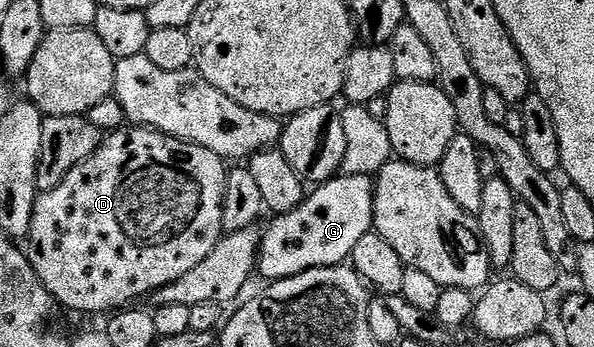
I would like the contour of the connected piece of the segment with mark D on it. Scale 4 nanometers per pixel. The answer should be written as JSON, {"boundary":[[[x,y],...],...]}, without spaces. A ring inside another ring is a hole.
{"boundary":[[[127,124],[122,130],[110,131],[100,141],[97,149],[81,164],[77,164],[77,168],[73,168],[73,172],[69,172],[69,176],[65,176],[65,180],[57,184],[57,188],[40,193],[33,208],[33,224],[29,241],[26,243],[28,246],[25,246],[27,259],[31,261],[31,267],[37,272],[41,284],[50,292],[52,299],[58,305],[60,302],[67,310],[76,310],[79,314],[107,316],[112,312],[134,307],[138,303],[135,302],[138,298],[150,299],[151,294],[165,288],[165,284],[173,284],[175,280],[181,280],[192,268],[197,268],[197,264],[201,264],[201,260],[205,260],[209,252],[213,252],[213,248],[225,233],[221,212],[225,200],[228,169],[228,163],[213,152],[209,152],[209,148],[201,148],[192,142],[183,142],[179,138],[163,134],[160,130]]]}

